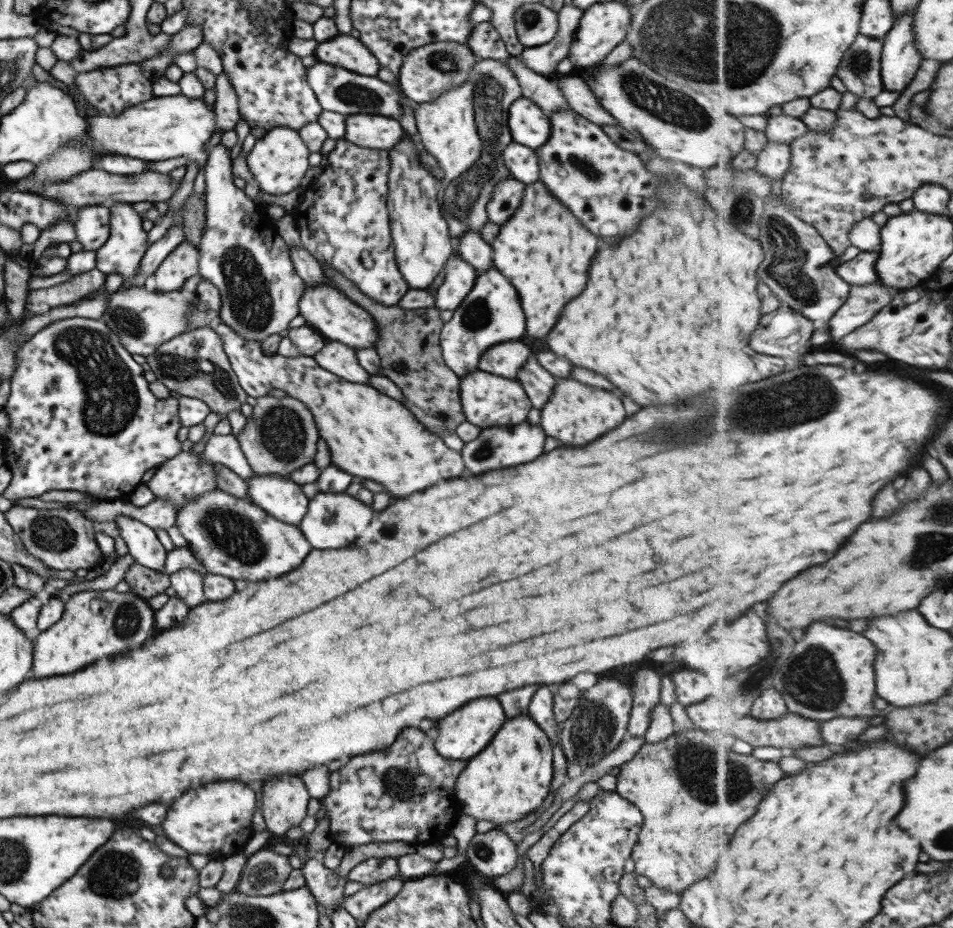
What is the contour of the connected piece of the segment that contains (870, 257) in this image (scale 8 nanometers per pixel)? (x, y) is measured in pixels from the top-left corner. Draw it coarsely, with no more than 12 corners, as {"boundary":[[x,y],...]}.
{"boundary":[[862,251],[840,263],[838,274],[852,286],[880,280],[881,251]]}

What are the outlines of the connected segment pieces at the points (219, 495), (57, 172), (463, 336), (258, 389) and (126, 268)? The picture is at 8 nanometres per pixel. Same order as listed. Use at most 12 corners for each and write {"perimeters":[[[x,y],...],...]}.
{"perimeters":[[[216,488],[175,525],[206,572],[262,582],[312,550],[298,525]],[[152,97],[114,117],[86,114],[88,137],[62,143],[29,176],[46,187],[99,169],[106,154],[200,168],[214,106]],[[492,266],[444,323],[462,378],[488,348],[526,332],[514,286]],[[208,325],[254,398],[312,411],[332,462],[404,498],[464,462],[404,406],[314,357]],[[107,202],[110,237],[96,270],[138,273],[148,246],[143,218],[128,202]]]}

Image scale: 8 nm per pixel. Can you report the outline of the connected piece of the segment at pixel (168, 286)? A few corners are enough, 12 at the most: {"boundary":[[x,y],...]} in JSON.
{"boundary":[[182,243],[154,273],[157,292],[176,292],[199,273],[199,250]]}

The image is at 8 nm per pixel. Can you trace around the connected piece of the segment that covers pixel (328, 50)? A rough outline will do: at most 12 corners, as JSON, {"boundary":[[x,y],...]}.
{"boundary":[[344,33],[318,42],[317,61],[377,76],[379,60],[360,39]]}

